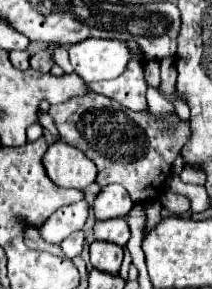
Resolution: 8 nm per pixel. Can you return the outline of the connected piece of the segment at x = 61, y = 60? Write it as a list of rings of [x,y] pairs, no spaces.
[[[60,45],[60,47],[56,47],[56,49],[52,51],[52,55],[54,55],[56,65],[60,65],[66,73],[74,73],[74,67],[72,67],[72,65],[70,65],[70,61],[68,61],[68,47]]]

